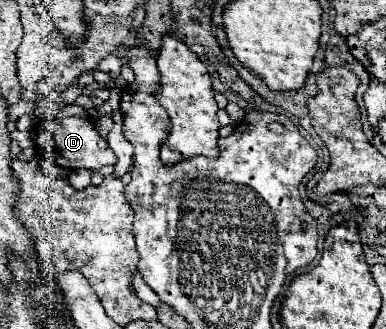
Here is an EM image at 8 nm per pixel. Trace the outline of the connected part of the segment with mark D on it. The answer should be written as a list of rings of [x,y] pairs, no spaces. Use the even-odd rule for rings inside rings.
[[[67,117],[65,121],[51,119],[36,132],[37,153],[65,169],[101,169],[103,165],[113,165],[117,161],[109,143],[97,133],[95,123],[87,117]]]

